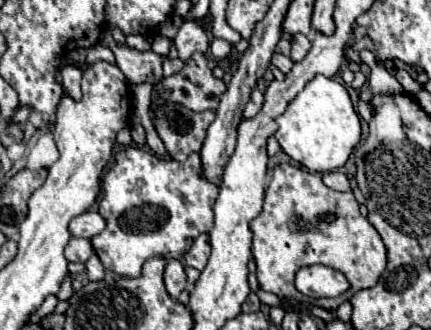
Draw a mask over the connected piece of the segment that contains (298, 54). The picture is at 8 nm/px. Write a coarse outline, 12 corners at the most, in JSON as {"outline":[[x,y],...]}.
{"outline":[[295,34],[291,40],[291,60],[301,62],[309,52],[307,36]]}

